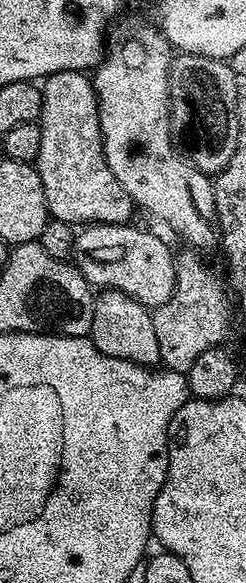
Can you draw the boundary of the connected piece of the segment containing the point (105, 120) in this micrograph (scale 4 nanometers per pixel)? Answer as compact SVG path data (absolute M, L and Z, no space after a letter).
M116 19L110 25L105 40L103 62L93 72L95 97L99 100L99 125L103 135L103 153L113 178L121 182L132 205L144 208L151 216L164 220L183 240L188 240L195 250L218 249L221 244L219 218L215 214L215 185L212 177L205 175L190 159L175 149L171 137L171 61L173 49L163 35L158 23L147 20Z

